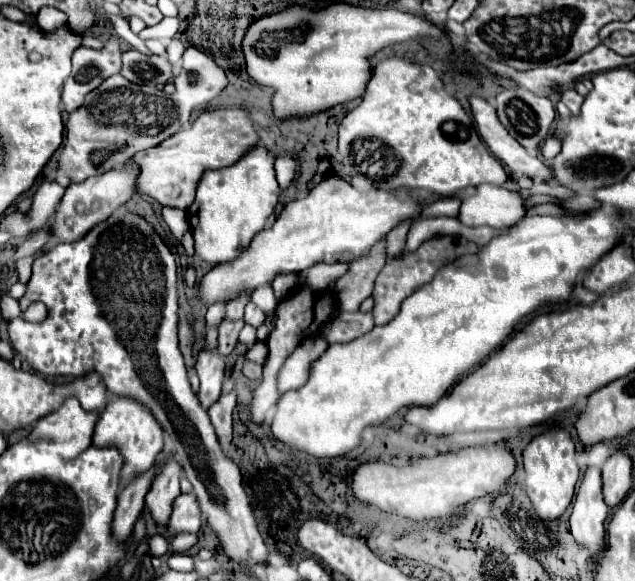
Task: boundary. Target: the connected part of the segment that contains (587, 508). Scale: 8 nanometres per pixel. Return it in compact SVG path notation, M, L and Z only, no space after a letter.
M588 467L578 487L578 495L572 501L574 511L570 527L574 539L590 553L598 553L604 547L604 521L608 517L608 505L602 495L602 479L598 467Z

